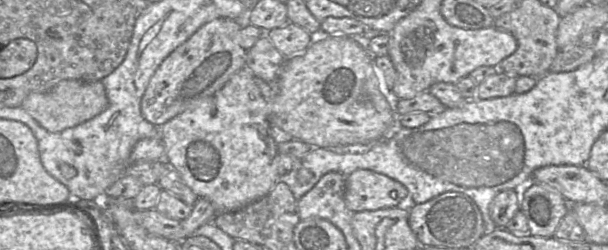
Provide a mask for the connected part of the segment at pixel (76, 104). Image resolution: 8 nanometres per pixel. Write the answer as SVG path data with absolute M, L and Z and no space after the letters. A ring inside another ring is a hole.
M66 79L60 81L47 92L29 94L21 107L41 127L51 133L59 133L94 118L102 113L108 107L108 104L106 90L101 81L84 82Z

